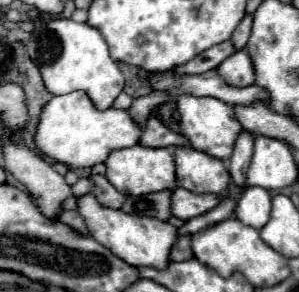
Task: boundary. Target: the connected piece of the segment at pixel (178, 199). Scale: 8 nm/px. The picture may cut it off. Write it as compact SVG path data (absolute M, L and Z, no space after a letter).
M180 187L172 193L172 215L186 221L186 219L198 217L198 215L214 209L218 203L220 203L218 195L194 193L194 191Z

